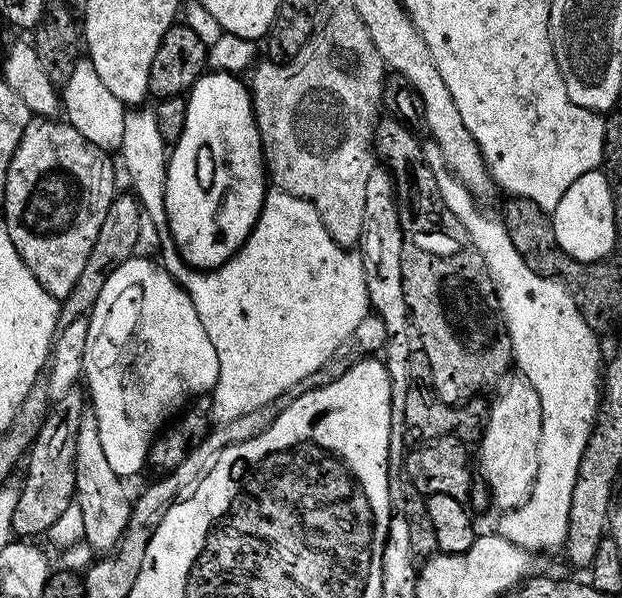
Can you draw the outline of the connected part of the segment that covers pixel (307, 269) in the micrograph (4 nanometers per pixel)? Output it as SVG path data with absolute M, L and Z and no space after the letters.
M88 58L78 59L62 85L61 97L62 105L72 119L89 114L89 122L79 119L75 126L92 144L111 148L121 139L123 164L133 179L132 191L145 215L141 219L134 255L140 259L150 259L161 246L161 267L176 284L185 289L195 306L195 314L199 314L199 322L203 322L207 330L207 338L211 338L211 346L215 346L215 354L219 354L221 373L211 393L211 416L217 424L231 422L243 414L267 406L273 399L291 390L295 382L319 370L326 360L342 351L352 332L371 312L365 268L361 265L360 255L348 256L345 253L348 251L336 244L331 234L327 234L327 226L323 226L310 200L280 190L266 191L265 205L261 207L257 224L244 246L218 268L193 268L181 257L177 243L169 233L169 219L165 213L167 145L159 132L156 111L146 106L126 110L122 101L104 85Z

